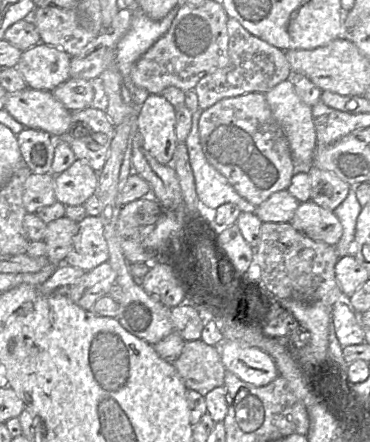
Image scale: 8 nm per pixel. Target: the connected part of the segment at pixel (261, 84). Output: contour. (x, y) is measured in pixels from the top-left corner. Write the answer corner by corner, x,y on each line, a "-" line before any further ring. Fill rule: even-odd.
234,18
228,19
227,31
230,64
226,68
207,73
194,87
199,107
202,110
208,109
224,98
237,97
247,93
265,94
293,76
285,51
251,34

